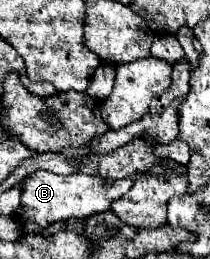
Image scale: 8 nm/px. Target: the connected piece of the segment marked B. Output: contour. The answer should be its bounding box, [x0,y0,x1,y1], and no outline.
[20,171,132,233]

